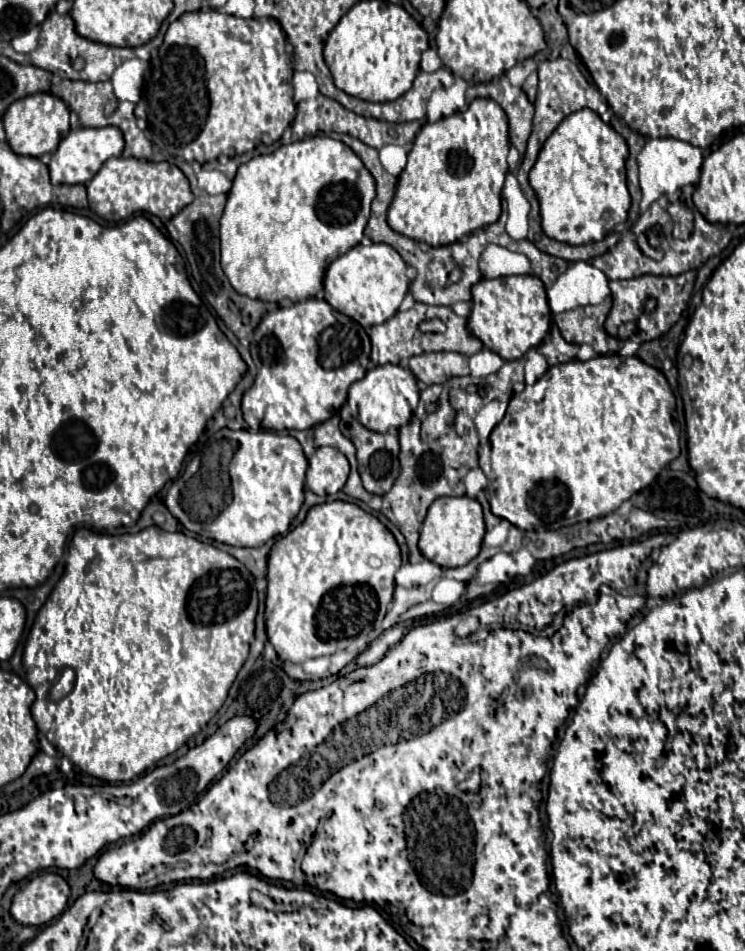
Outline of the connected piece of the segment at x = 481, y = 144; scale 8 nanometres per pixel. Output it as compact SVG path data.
M478 98L470 102L466 112L456 112L438 122L424 124L414 138L412 150L408 152L408 164L398 178L396 196L388 210L388 224L392 230L430 246L448 244L448 236L460 240L478 228L490 226L500 216L500 192L508 172L508 148L510 148L510 128L506 112L494 104L494 100Z

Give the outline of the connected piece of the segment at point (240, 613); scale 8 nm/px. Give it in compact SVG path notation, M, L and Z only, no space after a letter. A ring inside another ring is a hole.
M148 526L136 534L118 534L118 536L98 534L88 528L76 530L68 546L68 560L66 560L64 574L60 582L56 584L56 588L52 590L52 594L48 596L48 600L44 602L44 606L40 608L40 612L36 614L36 620L26 638L24 656L22 656L28 684L36 692L36 702L32 704L32 716L38 730L50 740L50 744L54 744L54 748L62 756L66 756L72 764L76 764L90 776L96 776L108 782L128 782L136 778L138 774L154 766L164 756L176 752L190 736L200 732L222 708L228 696L230 684L236 680L242 664L246 662L248 648L254 642L256 614L258 614L258 594L254 594L254 576L240 560L236 560L224 550L214 548L212 544L200 542L182 532L166 532L158 526ZM222 570L228 570L228 582L224 582L224 578L220 582ZM66 668L72 668L76 674L74 688L68 696L52 704L48 702L48 690Z

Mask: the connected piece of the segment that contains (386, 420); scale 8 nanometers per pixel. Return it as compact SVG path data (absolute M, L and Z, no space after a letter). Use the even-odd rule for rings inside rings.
M385 364L369 370L364 378L354 382L348 391L346 403L353 412L358 412L360 420L368 430L374 432L388 432L390 428L404 426L418 406L420 391L416 386L416 378L409 369L400 365Z

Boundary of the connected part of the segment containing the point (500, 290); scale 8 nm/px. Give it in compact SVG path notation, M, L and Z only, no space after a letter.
M536 276L482 278L472 286L472 314L468 318L468 330L504 360L522 358L530 348L538 346L550 330L550 320L552 312L546 304L546 290L542 280Z

